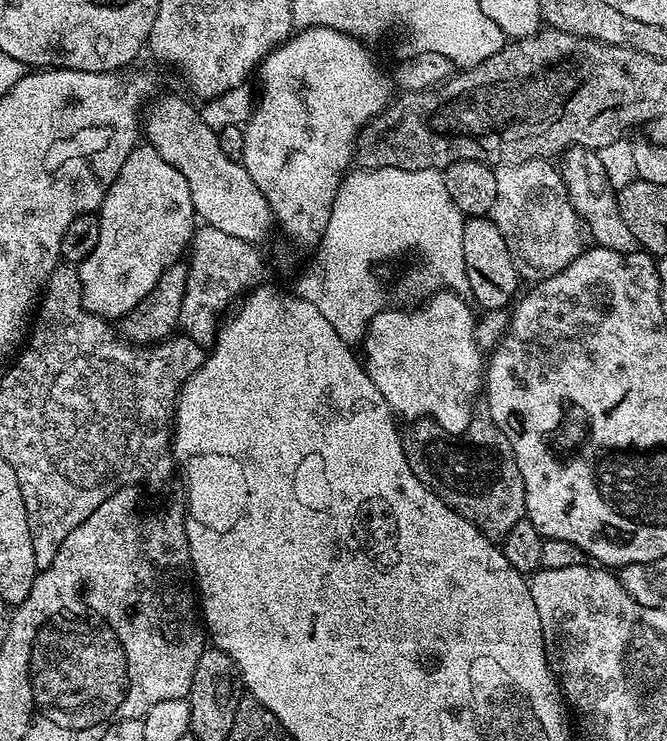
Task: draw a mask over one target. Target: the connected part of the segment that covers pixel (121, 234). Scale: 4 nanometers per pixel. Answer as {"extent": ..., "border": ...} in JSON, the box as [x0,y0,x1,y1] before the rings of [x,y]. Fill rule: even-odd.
{"extent":[78,143,198,318],"border":[[[137,143],[133,152],[128,155],[126,162],[122,162],[122,170],[118,178],[110,186],[106,198],[98,209],[100,218],[100,233],[98,246],[78,266],[80,285],[84,307],[89,308],[95,316],[105,318],[123,318],[162,278],[162,274],[185,255],[186,249],[192,243],[192,234],[198,224],[198,217],[194,210],[194,202],[190,198],[190,186],[186,186],[186,178],[158,154],[151,144]]]}

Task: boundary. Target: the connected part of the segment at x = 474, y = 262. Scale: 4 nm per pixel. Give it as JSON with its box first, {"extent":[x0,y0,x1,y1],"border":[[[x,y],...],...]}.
{"extent":[462,216,521,310],"border":[[[469,216],[465,219],[462,226],[462,258],[466,262],[468,292],[473,301],[476,299],[481,304],[481,309],[504,310],[517,299],[516,287],[520,284],[521,273],[506,246],[506,238],[502,238],[491,218]]]}

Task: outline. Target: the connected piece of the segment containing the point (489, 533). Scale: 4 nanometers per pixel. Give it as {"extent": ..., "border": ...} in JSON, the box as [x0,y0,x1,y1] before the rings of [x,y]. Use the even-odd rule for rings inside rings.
{"extent":[402,415,526,542],"border":[[[473,415],[470,426],[461,436],[449,436],[431,418],[413,420],[407,427],[408,432],[406,428],[402,436],[404,453],[406,462],[410,470],[414,470],[418,482],[425,484],[434,494],[438,494],[438,498],[442,498],[446,506],[462,514],[462,518],[466,518],[466,522],[470,522],[484,537],[493,542],[503,541],[504,536],[510,534],[510,526],[525,519],[526,490],[522,486],[522,470],[518,470],[518,462],[514,458],[514,450],[506,434],[502,434],[502,430],[491,416]]]}

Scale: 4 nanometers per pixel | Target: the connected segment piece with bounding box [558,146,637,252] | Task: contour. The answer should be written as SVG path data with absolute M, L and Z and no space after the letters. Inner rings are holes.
M573 146L563 153L563 160L564 165L561 163L558 168L560 177L564 180L564 187L574 210L582 217L583 223L587 227L588 224L592 227L592 236L596 239L593 241L602 248L619 252L633 251L637 247L637 242L630 234L630 230L626 230L626 222L622 222L622 218L618 214L616 192L612 190L600 192L600 184L607 185L608 179L599 155L593 149Z

